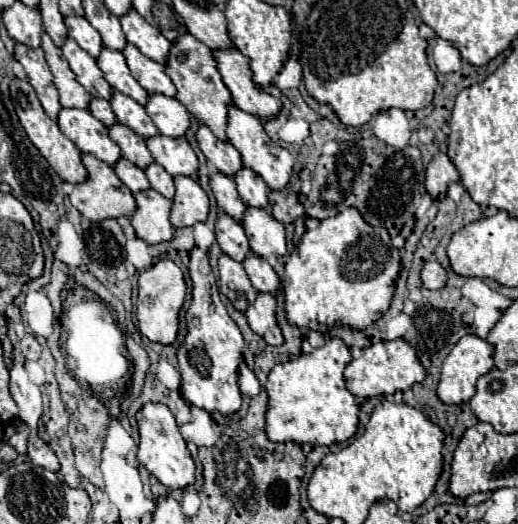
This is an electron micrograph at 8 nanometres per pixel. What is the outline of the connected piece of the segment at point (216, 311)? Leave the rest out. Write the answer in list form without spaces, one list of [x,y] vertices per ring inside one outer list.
[[[198,246],[190,252],[188,274],[192,278],[192,304],[186,310],[188,334],[178,348],[178,366],[182,374],[180,392],[188,402],[206,412],[234,414],[242,404],[242,394],[238,390],[238,364],[242,362],[244,338],[220,300],[208,254]]]

